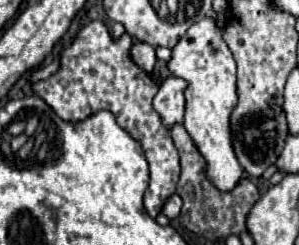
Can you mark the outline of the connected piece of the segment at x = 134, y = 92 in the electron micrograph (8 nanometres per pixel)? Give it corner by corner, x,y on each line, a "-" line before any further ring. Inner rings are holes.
94,20
86,24
74,38
72,46
68,46
60,54
58,72
46,80
36,82
32,90
66,122
80,122
90,116
90,112
98,112
102,108
110,110
116,116
118,124
142,144
142,150
150,164
150,186
144,194
144,208
152,218
156,218
164,202
176,192
180,160
178,150
174,148
170,138
170,128
162,122
160,114
152,106
152,100
158,92
158,82
134,64
130,48
132,38
128,34
124,34
120,40
114,40
108,28
102,22

